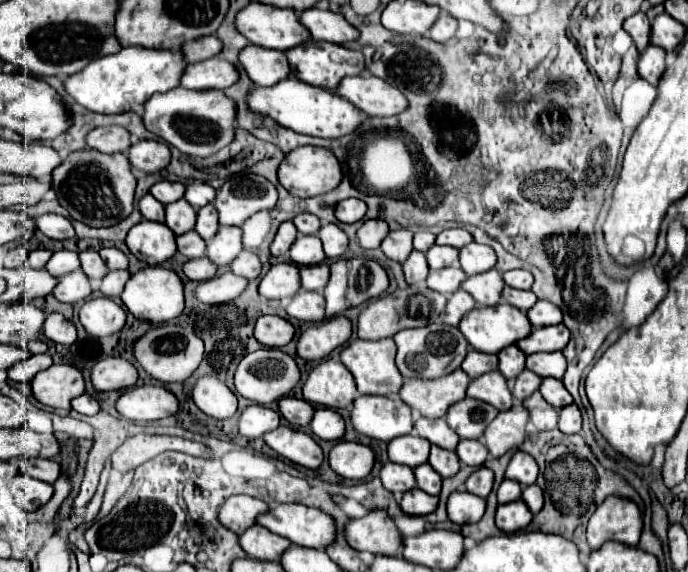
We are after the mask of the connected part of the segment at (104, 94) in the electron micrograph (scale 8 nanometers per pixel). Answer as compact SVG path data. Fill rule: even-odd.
M122 48L116 54L90 62L82 72L64 80L66 92L88 110L100 114L120 114L122 110L142 108L146 100L156 92L168 92L180 84L186 70L182 50L146 50L146 48Z

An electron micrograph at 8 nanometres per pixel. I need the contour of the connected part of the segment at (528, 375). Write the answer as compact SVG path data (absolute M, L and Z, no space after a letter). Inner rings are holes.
M524 370L512 384L512 394L518 400L526 400L532 392L536 392L542 384L542 378L530 370Z

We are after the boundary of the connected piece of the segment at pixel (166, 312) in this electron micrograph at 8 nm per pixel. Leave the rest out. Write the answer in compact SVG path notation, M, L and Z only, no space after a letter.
M148 266L136 272L122 292L124 306L134 314L138 320L146 320L152 324L164 324L172 318L178 318L184 310L184 284L174 270L162 266Z

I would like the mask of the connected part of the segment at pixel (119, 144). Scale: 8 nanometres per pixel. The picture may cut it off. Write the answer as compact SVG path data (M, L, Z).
M104 126L104 128L96 128L88 134L86 138L90 148L96 148L100 152L106 154L114 154L114 152L126 152L132 146L130 140L130 132L122 126Z

